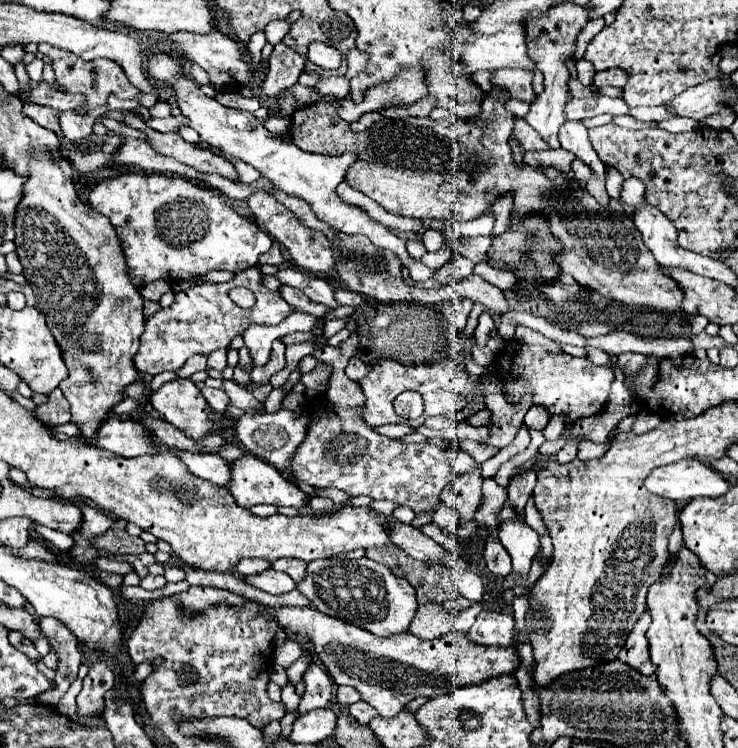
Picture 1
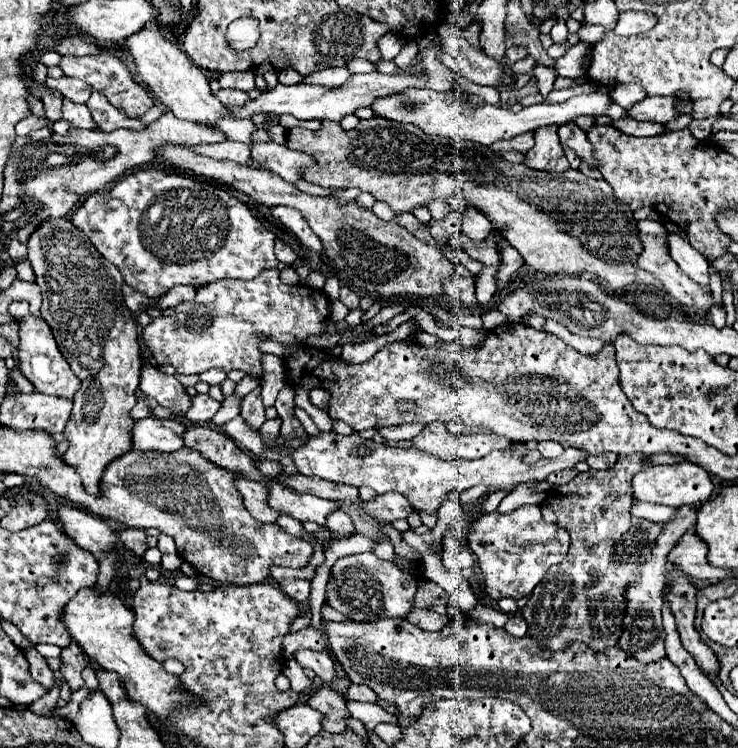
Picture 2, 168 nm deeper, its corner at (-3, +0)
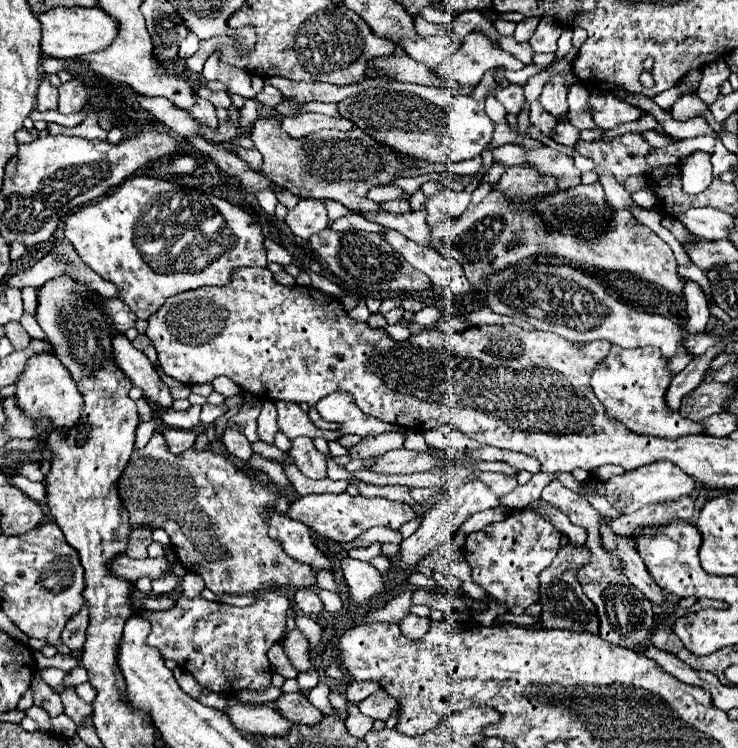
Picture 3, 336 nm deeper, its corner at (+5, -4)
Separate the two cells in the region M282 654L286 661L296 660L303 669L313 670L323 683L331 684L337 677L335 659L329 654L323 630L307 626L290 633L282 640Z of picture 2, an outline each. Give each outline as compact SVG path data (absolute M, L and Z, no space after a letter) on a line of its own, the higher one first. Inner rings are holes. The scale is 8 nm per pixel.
M309 625L298 632L290 633L282 640L282 654L286 661L294 660L295 652L300 649L329 651L324 631Z
M300 649L293 656L303 669L313 670L321 678L323 683L331 684L337 677L337 666L335 659L329 651L316 651L310 649Z

